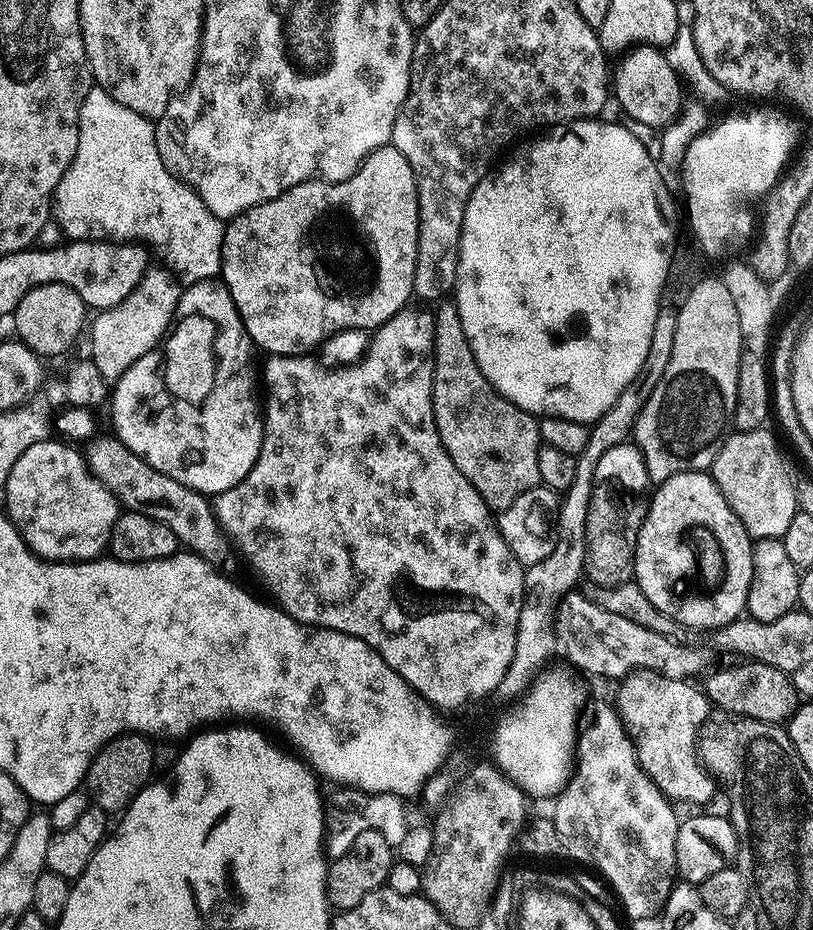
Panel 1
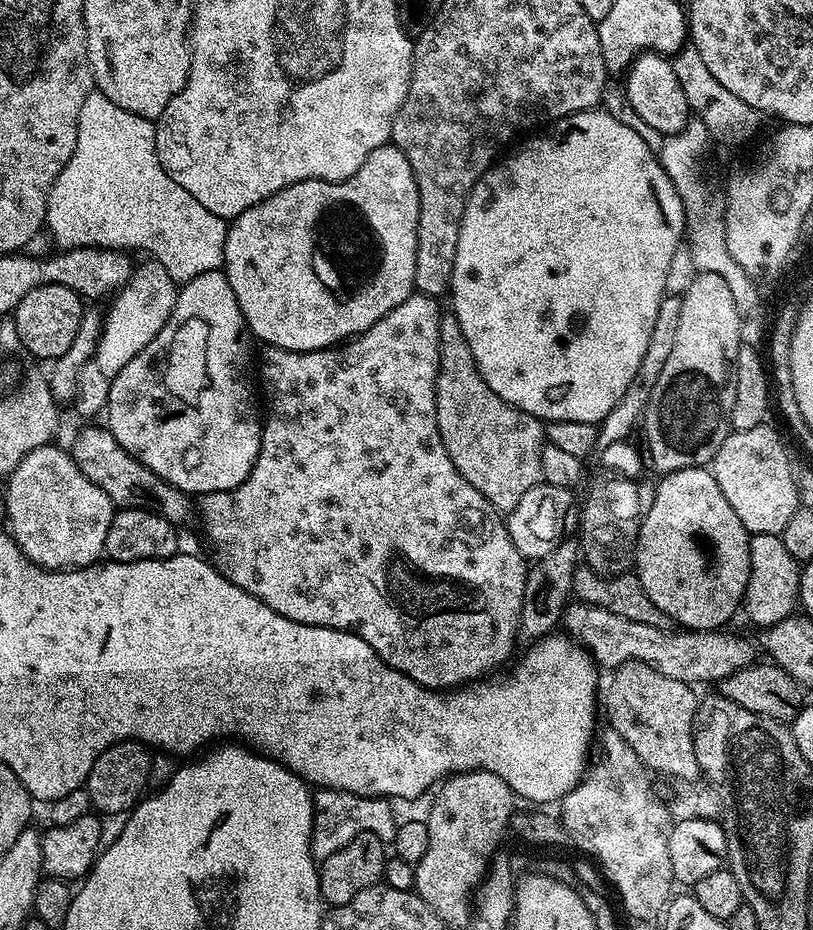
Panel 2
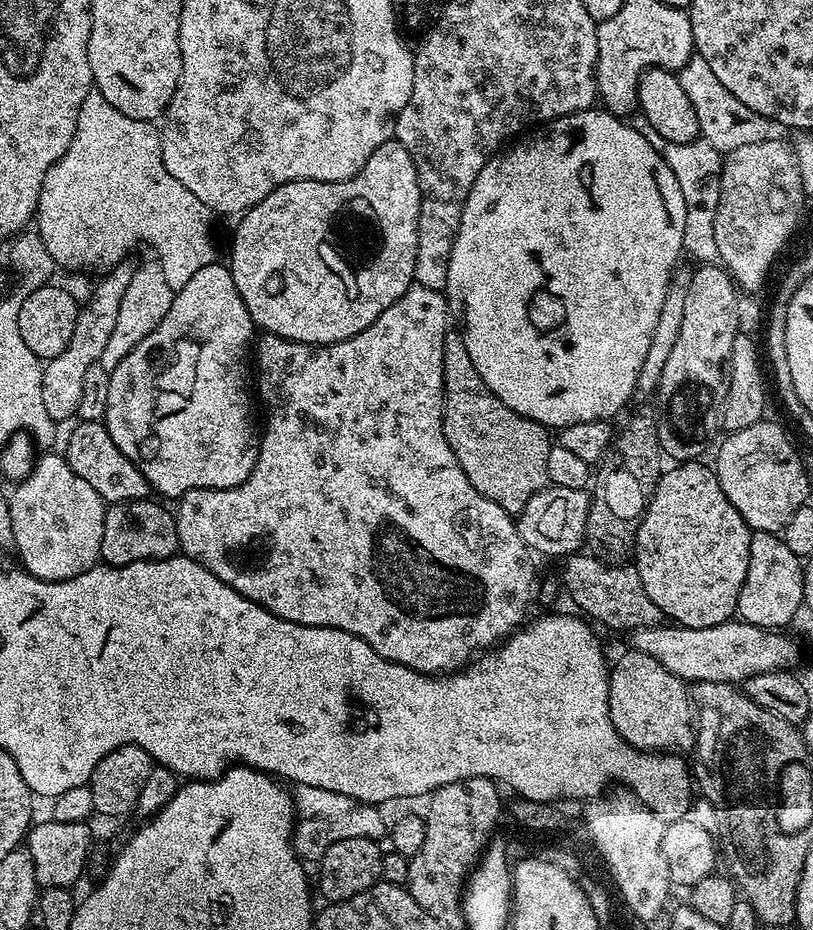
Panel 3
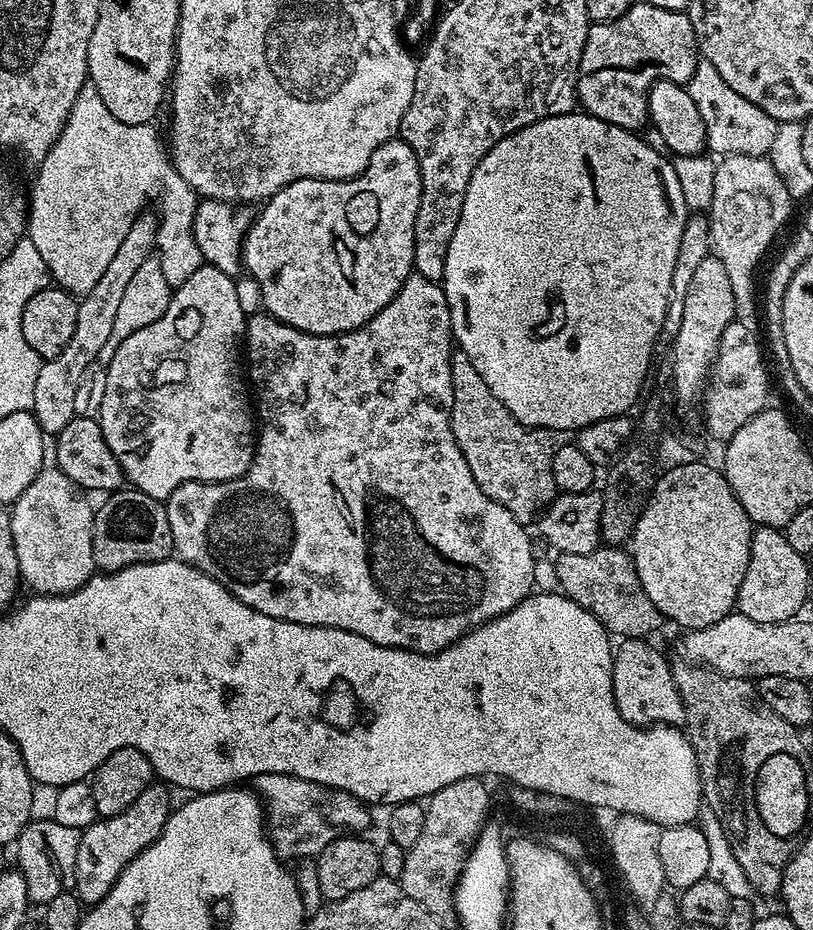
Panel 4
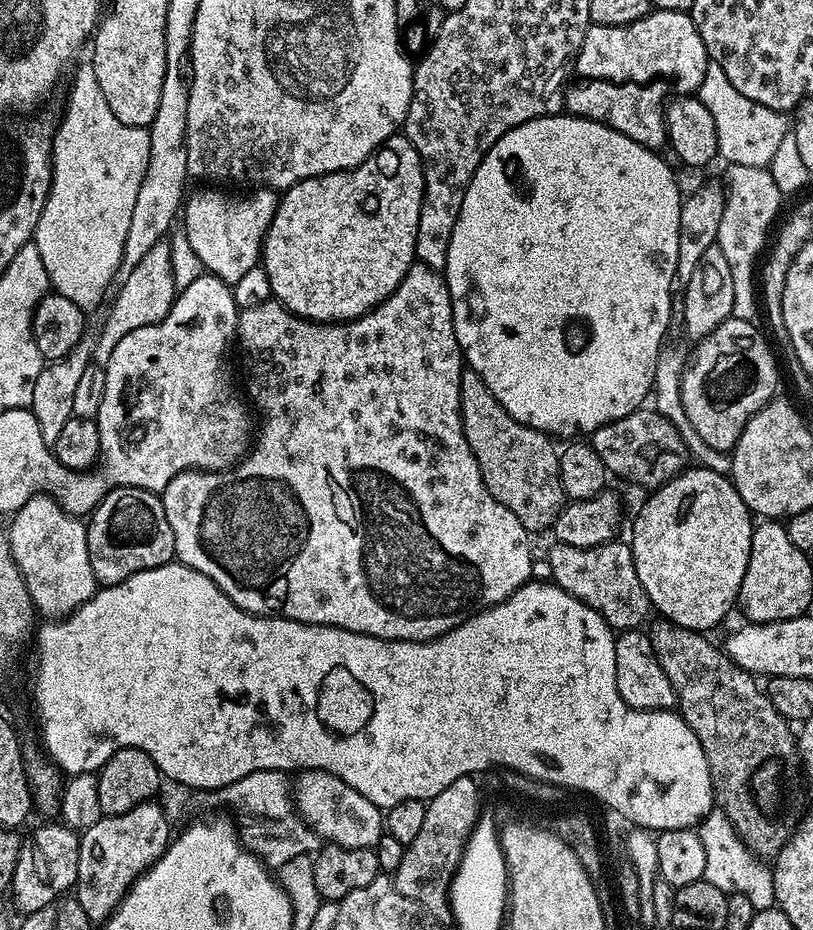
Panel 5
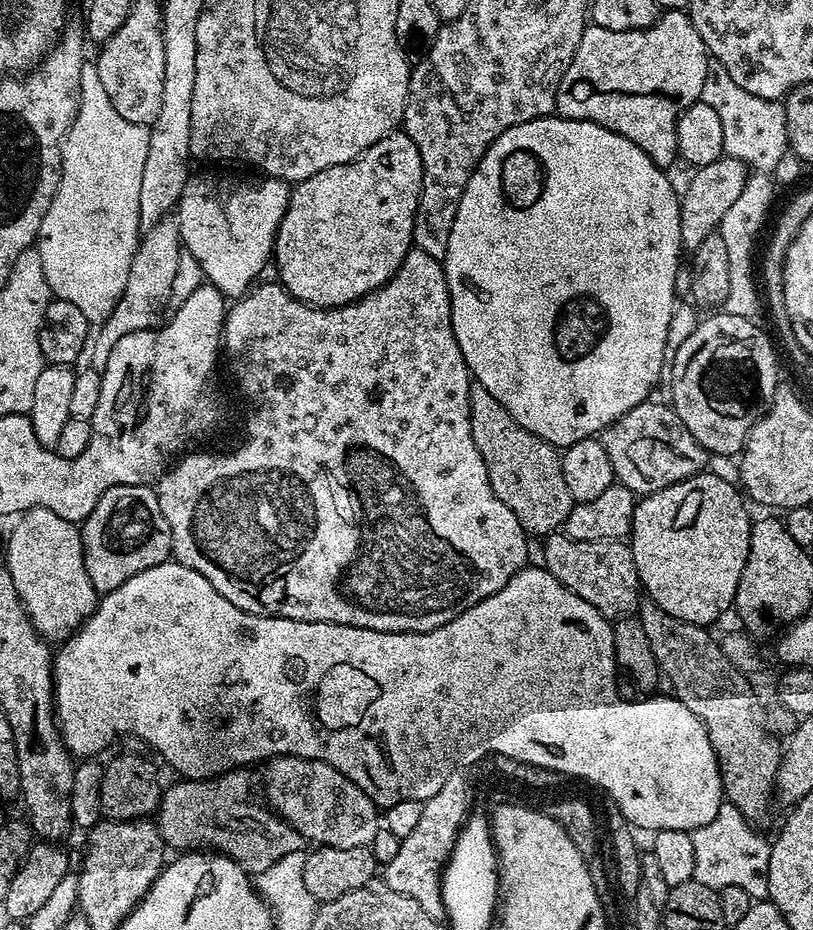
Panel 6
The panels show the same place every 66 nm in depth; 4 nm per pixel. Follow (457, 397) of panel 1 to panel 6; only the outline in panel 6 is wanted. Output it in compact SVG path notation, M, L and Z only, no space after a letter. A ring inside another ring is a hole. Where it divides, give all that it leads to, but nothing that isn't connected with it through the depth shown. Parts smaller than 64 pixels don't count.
M475 382L470 386L470 430L474 434L474 446L478 446L482 462L486 462L486 474L494 494L510 506L525 533L532 538L543 538L563 529L574 501L562 478L558 449L523 428L486 386Z

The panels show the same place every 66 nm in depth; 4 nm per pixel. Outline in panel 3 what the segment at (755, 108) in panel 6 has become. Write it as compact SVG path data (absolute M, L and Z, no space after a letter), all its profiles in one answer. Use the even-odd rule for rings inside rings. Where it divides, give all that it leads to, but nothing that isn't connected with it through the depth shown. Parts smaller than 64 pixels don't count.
M693 54L686 66L679 69L678 75L682 82L682 90L686 90L686 98L690 98L690 106L694 106L694 114L698 114L700 136L714 150L725 154L742 146L769 139L769 120L762 114L750 110L750 106L738 102L738 98L734 98L734 94L730 94L730 90L726 90L726 86L718 82L718 77L714 70L710 70L706 58Z

